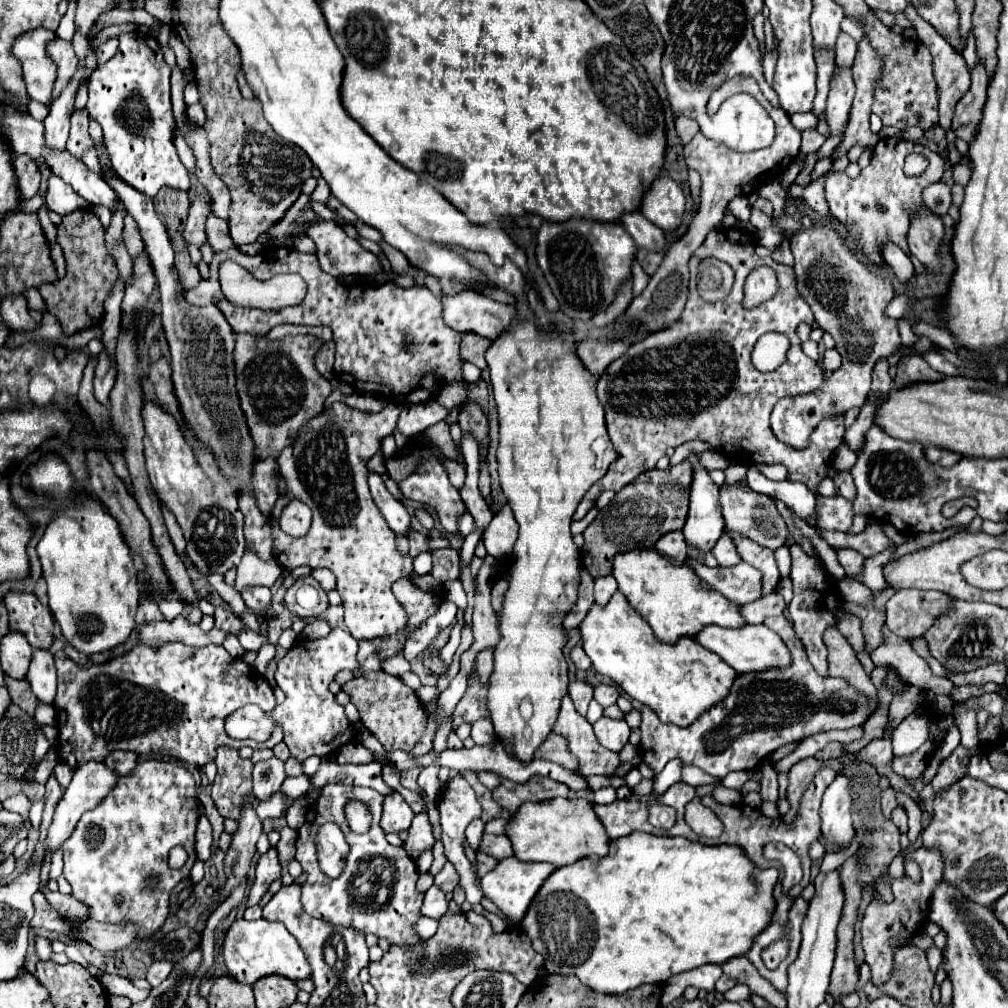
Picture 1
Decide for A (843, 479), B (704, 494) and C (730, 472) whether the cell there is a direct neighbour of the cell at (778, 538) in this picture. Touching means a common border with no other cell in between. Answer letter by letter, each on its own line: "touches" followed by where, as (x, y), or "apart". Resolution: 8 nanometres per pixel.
A: apart
B: touches (720, 510)
C: touches (731, 483)

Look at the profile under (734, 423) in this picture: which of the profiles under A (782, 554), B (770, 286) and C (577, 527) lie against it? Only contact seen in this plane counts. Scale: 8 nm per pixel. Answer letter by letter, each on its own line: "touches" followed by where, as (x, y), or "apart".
A: apart
B: touches (767, 299)
C: touches (585, 514)

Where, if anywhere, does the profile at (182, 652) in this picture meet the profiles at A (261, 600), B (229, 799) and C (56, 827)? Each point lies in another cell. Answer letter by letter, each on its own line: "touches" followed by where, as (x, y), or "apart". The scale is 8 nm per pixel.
A: apart
B: touches (225, 745)
C: touches (88, 762)

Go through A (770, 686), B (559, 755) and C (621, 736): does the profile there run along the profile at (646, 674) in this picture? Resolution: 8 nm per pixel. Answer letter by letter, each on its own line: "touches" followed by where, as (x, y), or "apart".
A: touches (693, 721)
B: apart
C: apart

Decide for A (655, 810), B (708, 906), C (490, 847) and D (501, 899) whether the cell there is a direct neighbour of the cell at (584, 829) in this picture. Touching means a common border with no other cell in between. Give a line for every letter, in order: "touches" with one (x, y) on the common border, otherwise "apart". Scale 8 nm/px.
A: apart
B: touches (588, 856)
C: touches (510, 843)
D: touches (536, 861)

